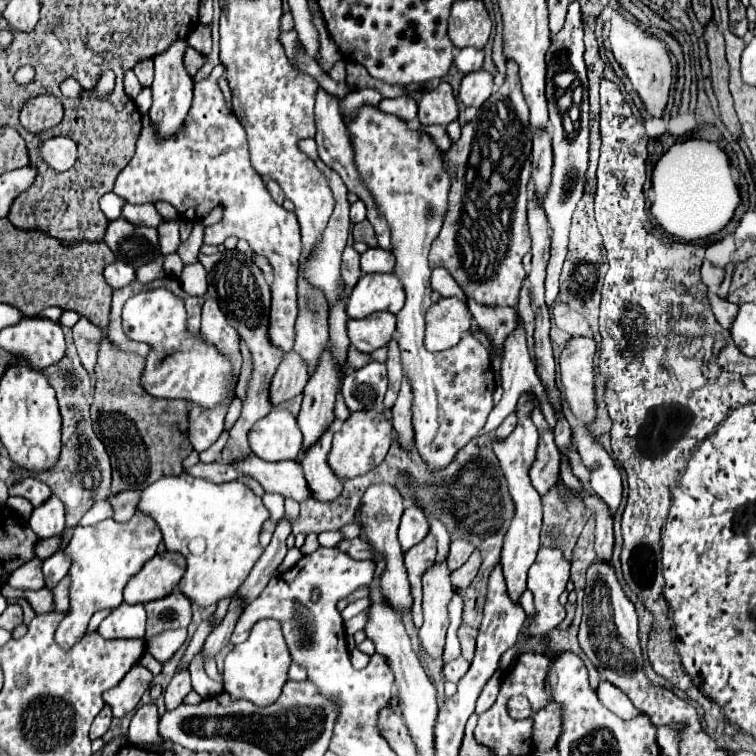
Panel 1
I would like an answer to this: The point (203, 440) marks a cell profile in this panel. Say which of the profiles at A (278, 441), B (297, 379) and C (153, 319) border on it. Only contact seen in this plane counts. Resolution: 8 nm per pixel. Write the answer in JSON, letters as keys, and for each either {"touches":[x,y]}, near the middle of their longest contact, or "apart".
{"A":"apart","B":"apart","C":{"touches":[203,410]}}

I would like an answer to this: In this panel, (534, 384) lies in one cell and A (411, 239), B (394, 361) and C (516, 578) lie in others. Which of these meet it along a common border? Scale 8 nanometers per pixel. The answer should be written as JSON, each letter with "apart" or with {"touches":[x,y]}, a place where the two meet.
{"A":{"touches":[485,420]},"B":"apart","C":{"touches":[521,394]}}

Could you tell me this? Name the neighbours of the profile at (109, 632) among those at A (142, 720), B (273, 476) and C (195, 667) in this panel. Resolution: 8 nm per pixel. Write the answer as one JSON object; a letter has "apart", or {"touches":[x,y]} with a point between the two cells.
{"A":"apart","B":"apart","C":"apart"}

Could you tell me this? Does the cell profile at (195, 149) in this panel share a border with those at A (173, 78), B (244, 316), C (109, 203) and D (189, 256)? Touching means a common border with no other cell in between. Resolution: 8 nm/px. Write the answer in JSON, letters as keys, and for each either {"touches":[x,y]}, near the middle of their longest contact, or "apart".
{"A":{"touches":[183,122]},"B":{"touches":[267,321]},"C":{"touches":[119,196]},"D":{"touches":[203,235]}}

